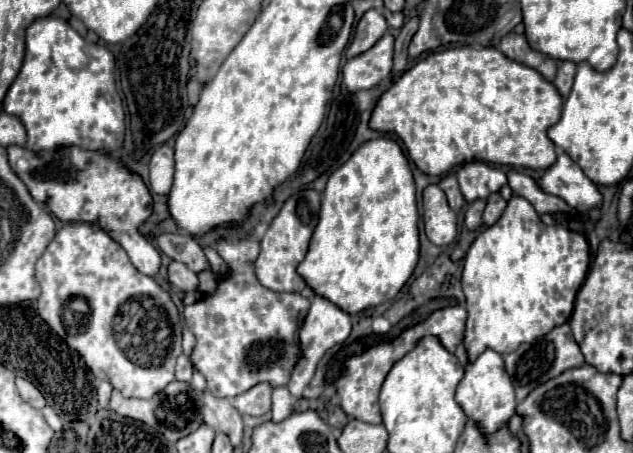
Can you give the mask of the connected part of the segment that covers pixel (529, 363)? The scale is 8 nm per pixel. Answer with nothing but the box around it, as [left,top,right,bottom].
[503,324,585,402]

